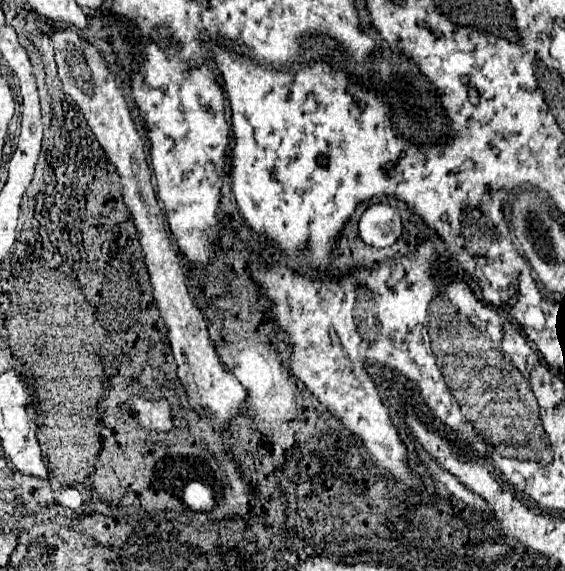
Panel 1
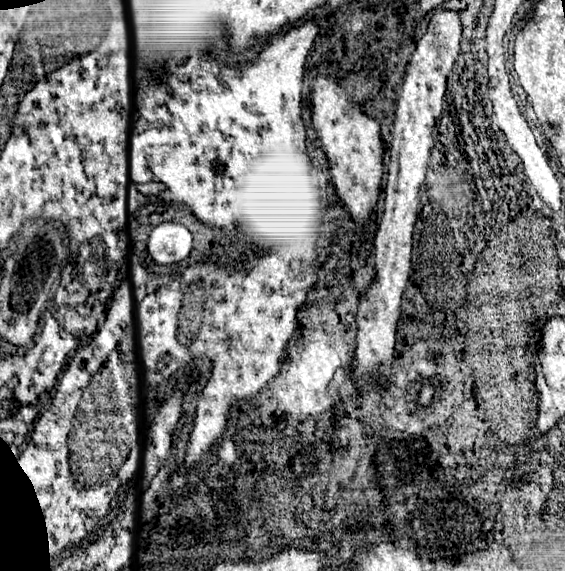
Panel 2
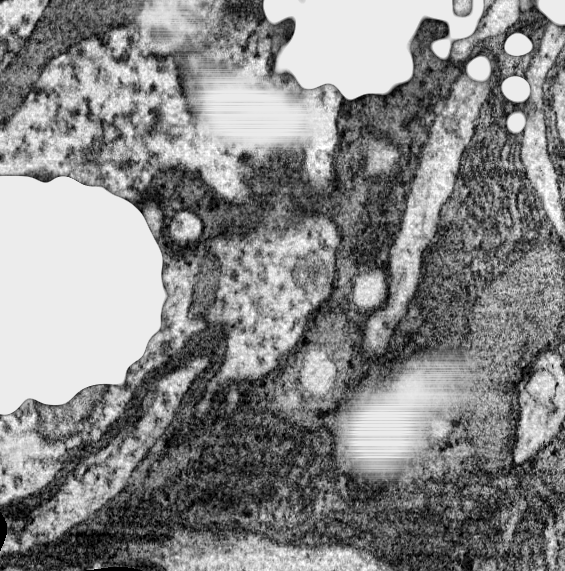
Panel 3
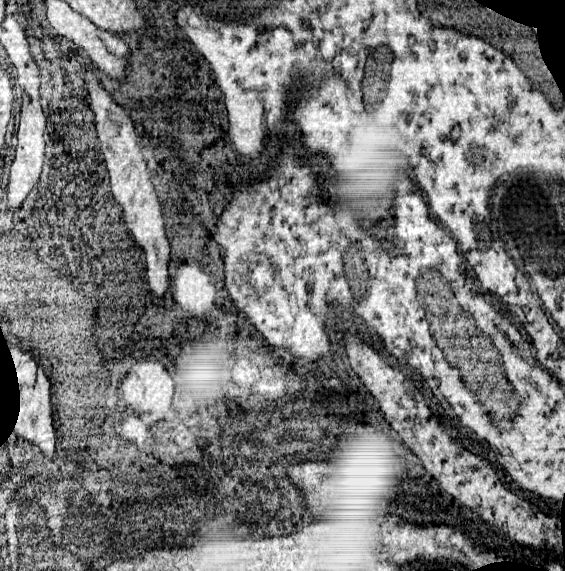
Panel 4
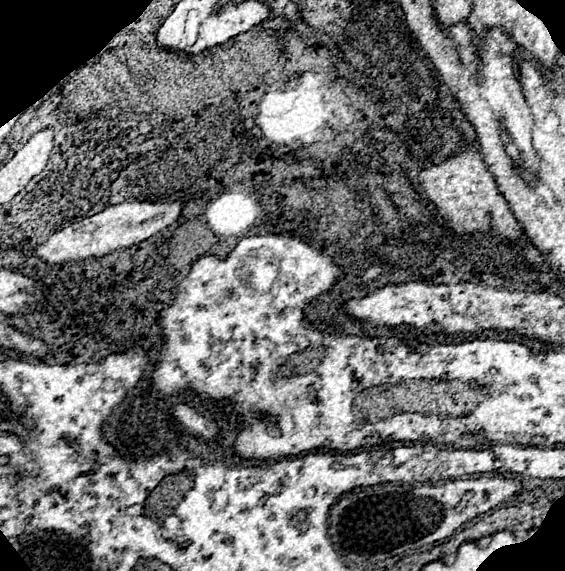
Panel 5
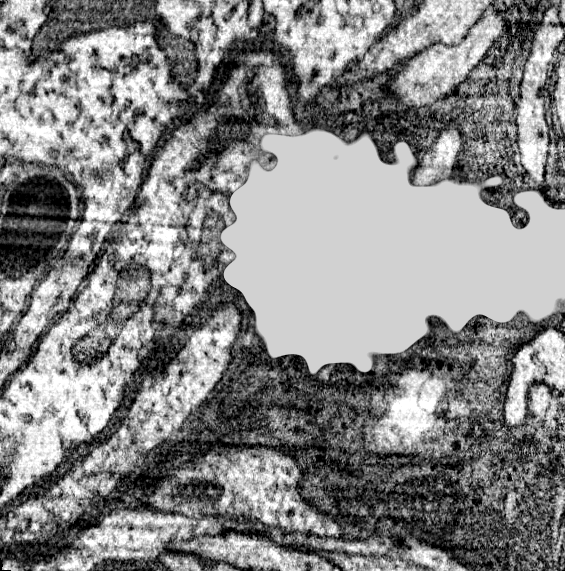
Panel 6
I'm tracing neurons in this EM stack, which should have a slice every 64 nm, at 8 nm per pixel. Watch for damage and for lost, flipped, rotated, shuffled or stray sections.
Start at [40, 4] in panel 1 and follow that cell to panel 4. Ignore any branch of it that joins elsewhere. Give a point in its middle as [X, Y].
[110, 54]

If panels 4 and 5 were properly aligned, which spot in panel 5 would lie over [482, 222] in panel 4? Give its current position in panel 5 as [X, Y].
[354, 483]

